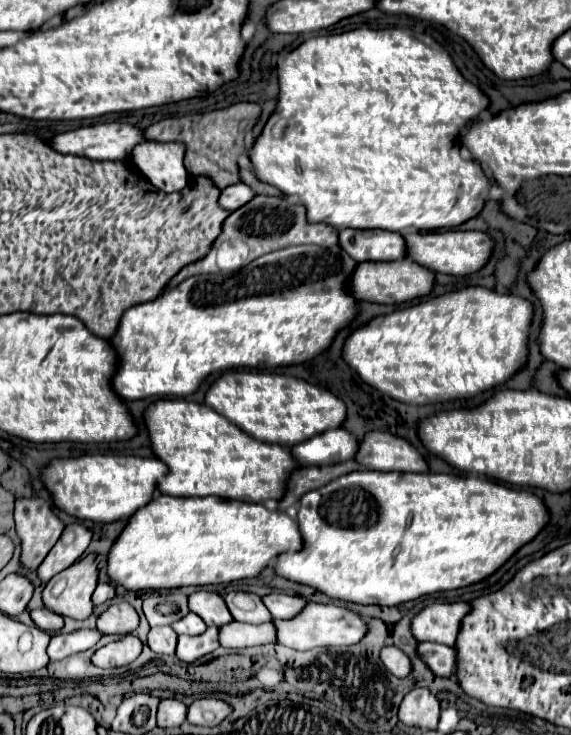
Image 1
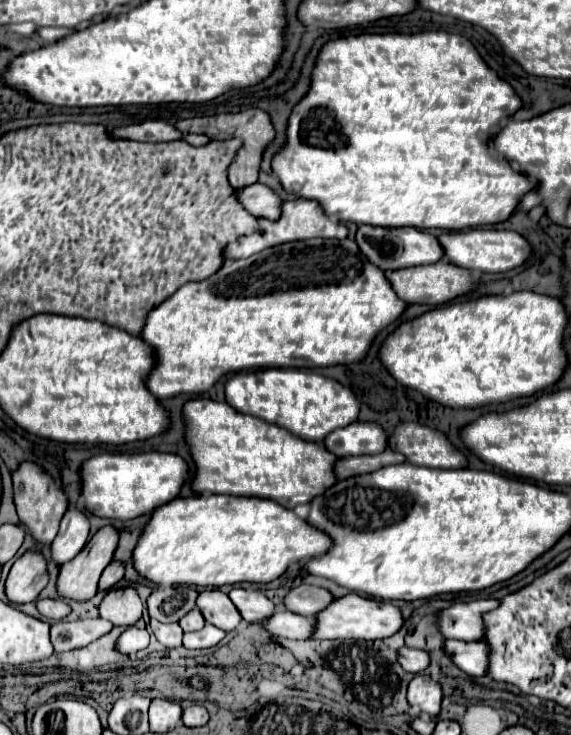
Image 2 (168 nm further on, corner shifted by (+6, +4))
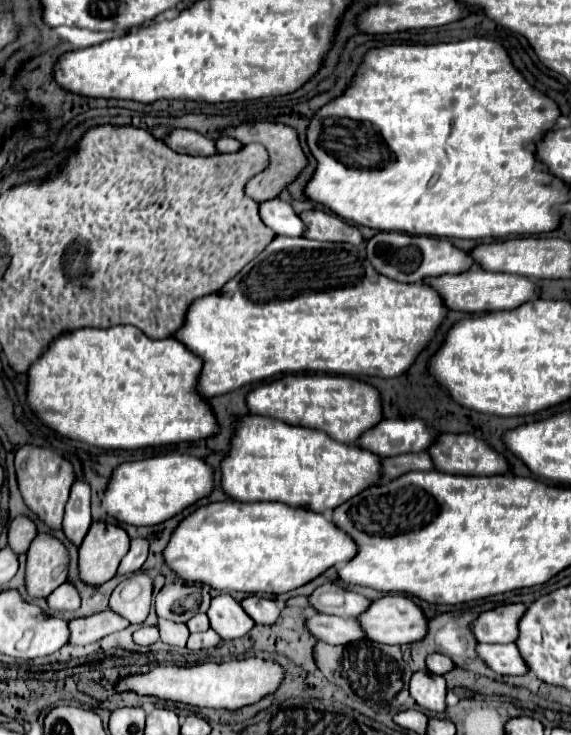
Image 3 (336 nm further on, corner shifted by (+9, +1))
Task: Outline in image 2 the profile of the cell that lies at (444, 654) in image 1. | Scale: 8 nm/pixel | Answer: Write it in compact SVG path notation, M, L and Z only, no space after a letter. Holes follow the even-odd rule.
M444 641L444 651L452 663L470 677L480 677L486 671L486 643L484 641Z

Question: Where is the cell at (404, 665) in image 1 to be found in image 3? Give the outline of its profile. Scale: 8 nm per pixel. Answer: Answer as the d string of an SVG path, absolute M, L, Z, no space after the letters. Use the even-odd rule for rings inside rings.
M431 654L431 656L427 656L427 668L431 668L431 672L435 672L435 674L447 674L449 670L455 668L455 664L449 656Z

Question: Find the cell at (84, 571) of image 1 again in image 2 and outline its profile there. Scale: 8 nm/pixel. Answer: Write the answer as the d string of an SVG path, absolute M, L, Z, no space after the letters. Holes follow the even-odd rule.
M110 525L102 527L72 561L60 567L56 579L58 595L72 601L92 599L104 567L112 561L116 543L118 531Z

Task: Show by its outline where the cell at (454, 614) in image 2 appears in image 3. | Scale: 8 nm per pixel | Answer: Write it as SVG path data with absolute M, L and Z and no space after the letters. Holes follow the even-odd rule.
M507 604L483 612L473 626L475 638L479 642L489 644L515 642L519 638L519 616L523 616L525 610L527 610L525 604Z

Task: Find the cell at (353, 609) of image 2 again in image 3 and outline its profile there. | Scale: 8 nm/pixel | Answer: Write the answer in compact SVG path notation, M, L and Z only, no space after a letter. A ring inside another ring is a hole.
M389 594L385 598L375 600L359 620L367 628L367 638L381 644L411 644L423 640L427 636L429 624L429 618L425 616L423 608L417 606L415 600L407 594Z

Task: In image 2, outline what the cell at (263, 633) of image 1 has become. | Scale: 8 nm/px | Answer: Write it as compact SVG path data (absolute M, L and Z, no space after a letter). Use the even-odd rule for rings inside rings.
M276 611L272 617L264 619L262 629L268 631L272 637L286 637L286 639L308 639L314 627L312 617L298 617L290 611Z

